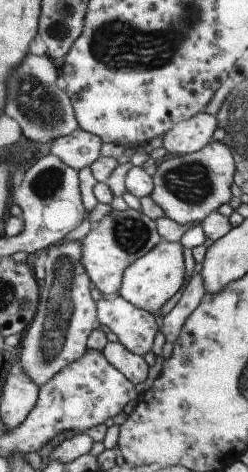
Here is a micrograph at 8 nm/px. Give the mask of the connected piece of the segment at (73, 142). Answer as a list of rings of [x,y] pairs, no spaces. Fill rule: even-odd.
[[[78,128],[66,137],[55,139],[51,144],[51,153],[79,172],[101,156],[101,145],[101,138]]]

